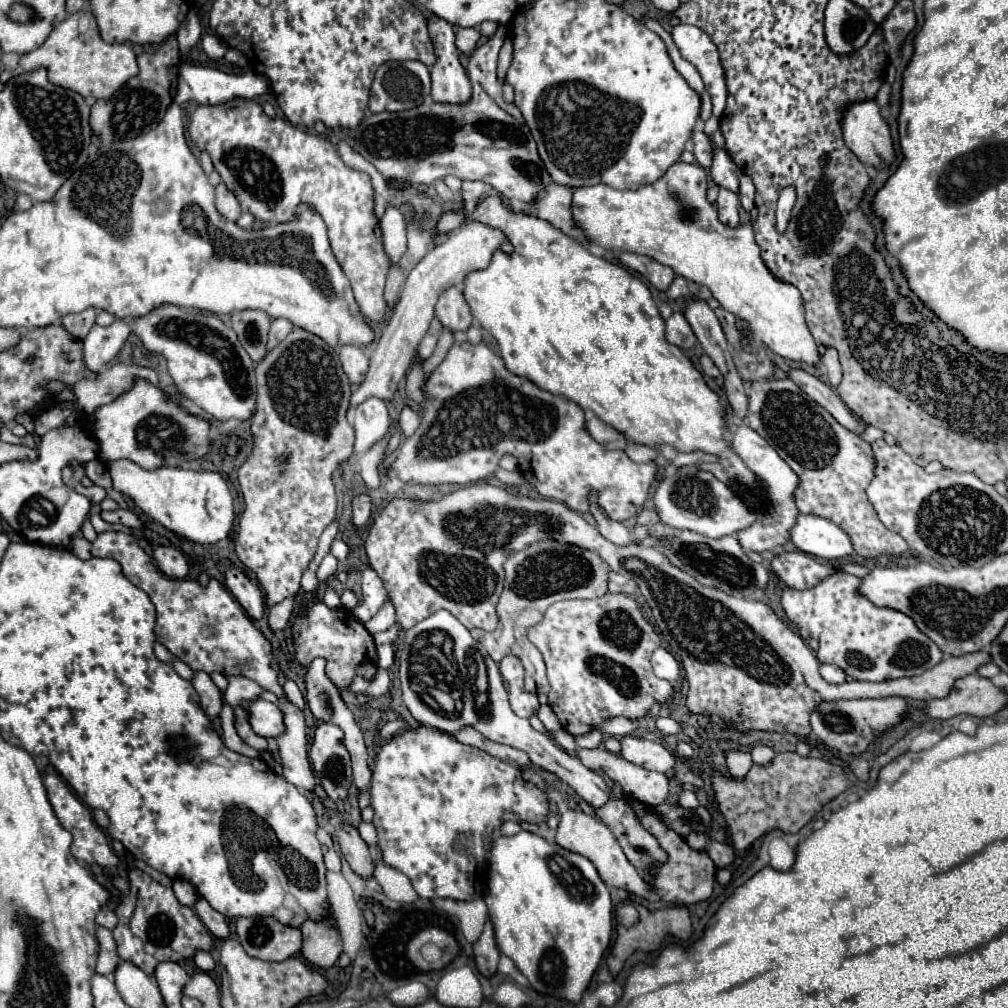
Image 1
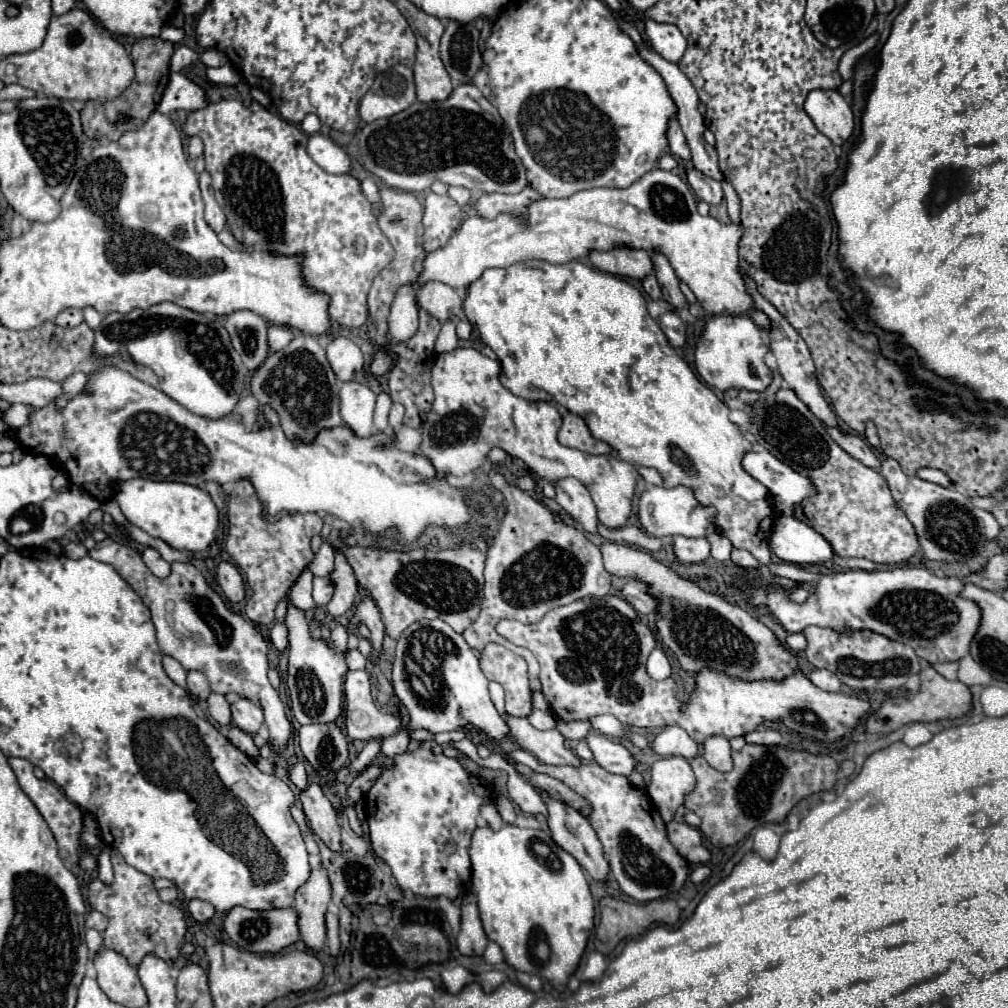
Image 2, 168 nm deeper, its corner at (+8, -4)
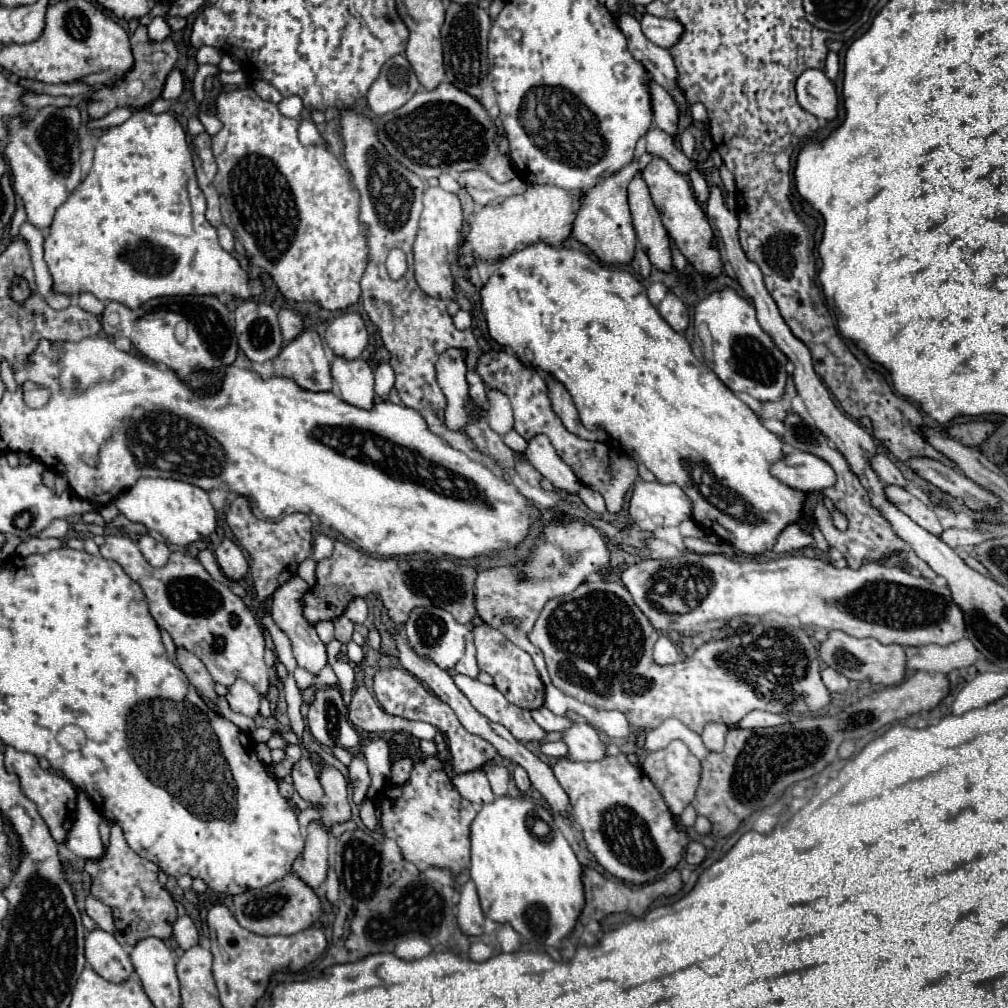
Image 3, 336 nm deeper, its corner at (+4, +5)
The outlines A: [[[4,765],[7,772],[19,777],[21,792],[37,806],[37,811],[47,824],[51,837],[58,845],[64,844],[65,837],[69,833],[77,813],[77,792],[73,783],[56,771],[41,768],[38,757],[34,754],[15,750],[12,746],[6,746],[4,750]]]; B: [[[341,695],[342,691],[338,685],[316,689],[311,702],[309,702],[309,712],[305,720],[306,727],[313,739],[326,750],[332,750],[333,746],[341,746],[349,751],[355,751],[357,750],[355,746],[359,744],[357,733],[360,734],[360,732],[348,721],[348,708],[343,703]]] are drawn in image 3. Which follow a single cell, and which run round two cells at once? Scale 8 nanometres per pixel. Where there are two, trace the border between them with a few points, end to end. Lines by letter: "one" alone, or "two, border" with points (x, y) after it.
A: one
B: one

